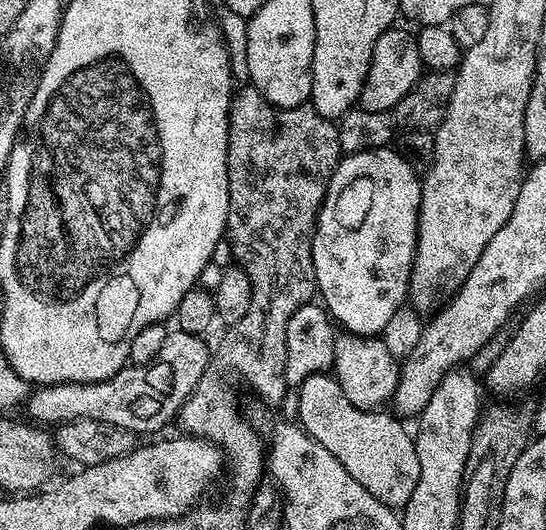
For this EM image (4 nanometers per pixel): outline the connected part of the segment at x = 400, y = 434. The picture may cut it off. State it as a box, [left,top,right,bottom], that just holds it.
[296,373,421,509]

